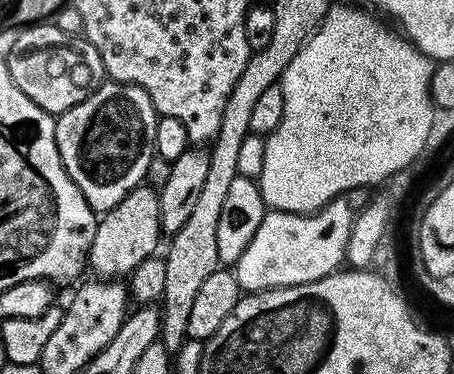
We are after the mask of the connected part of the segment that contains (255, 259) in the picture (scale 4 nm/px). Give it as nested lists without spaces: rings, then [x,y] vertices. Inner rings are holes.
[[[348,197],[331,199],[314,214],[292,214],[270,209],[259,224],[259,232],[247,244],[235,264],[242,291],[274,290],[277,286],[294,286],[319,280],[334,273],[346,261],[345,249],[351,236],[355,207]]]

